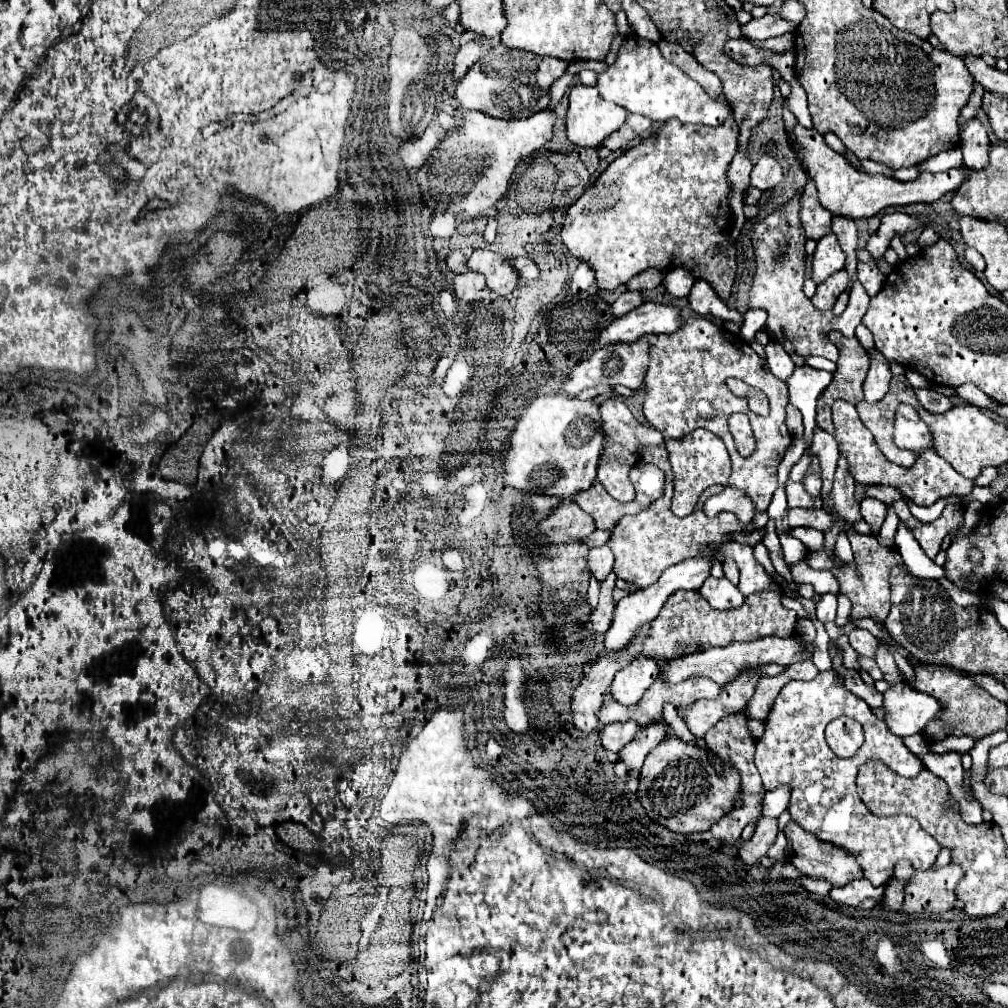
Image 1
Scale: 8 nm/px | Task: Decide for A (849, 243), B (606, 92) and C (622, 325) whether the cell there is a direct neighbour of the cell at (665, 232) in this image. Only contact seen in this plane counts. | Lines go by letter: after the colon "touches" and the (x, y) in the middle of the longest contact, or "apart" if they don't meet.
A: apart
B: touches (698, 123)
C: apart

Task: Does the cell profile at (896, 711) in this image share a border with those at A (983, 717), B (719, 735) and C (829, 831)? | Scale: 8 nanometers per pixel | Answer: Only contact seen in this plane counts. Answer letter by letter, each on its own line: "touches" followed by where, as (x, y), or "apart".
A: touches (930, 696)
B: apart
C: touches (890, 730)

